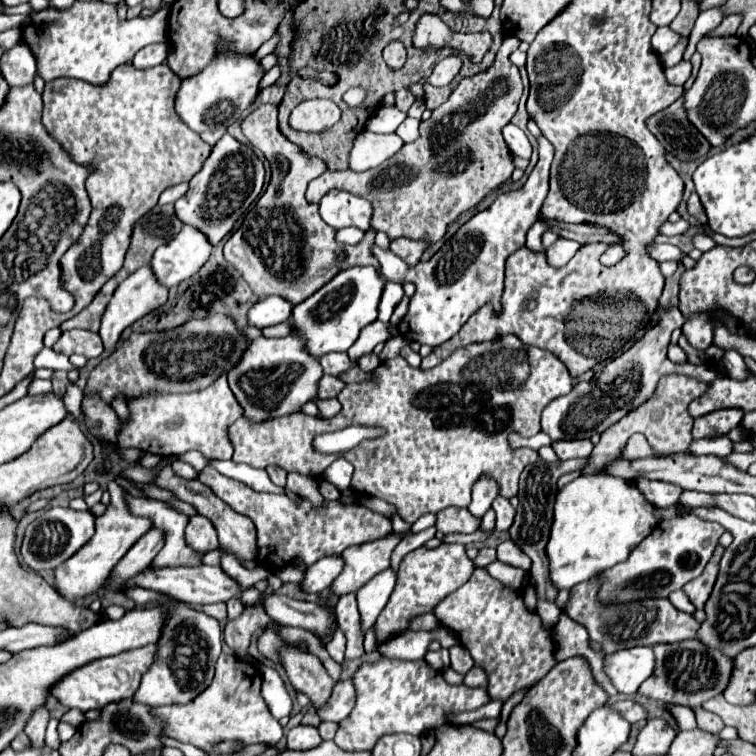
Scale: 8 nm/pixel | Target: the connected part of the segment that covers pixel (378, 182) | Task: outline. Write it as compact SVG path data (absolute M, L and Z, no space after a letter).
M507 36L497 53L495 62L485 72L463 78L459 86L453 90L453 94L449 96L449 100L441 104L439 108L435 108L429 120L421 122L419 126L421 136L413 144L405 144L403 150L395 154L395 158L389 158L375 170L367 170L367 172L353 172L353 170L325 172L317 180L309 182L307 200L319 204L321 194L327 194L327 190L331 188L345 190L345 192L363 196L365 200L373 204L375 212L371 218L371 226L375 230L383 230L391 240L401 236L411 240L427 240L431 244L441 240L445 234L445 228L451 222L455 222L459 214L477 206L491 190L499 188L511 178L511 172L515 168L513 156L501 136L501 130L505 124L509 124L509 120L517 112L517 104L523 92L519 70L507 58L509 52L518 49L520 43L521 41L515 36Z

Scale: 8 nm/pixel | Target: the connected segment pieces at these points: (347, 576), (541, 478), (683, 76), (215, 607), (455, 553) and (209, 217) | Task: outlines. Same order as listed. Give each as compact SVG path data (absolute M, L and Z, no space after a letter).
M391 532L387 538L379 538L375 542L365 542L363 546L351 546L343 550L345 568L331 584L331 592L335 596L343 596L347 592L357 592L363 584L367 584L375 574L389 568L391 550L401 542L403 534Z
M583 458L583 460L567 460L567 462L543 462L543 460L537 460L535 464L529 464L521 478L519 478L519 506L517 506L517 514L515 514L515 520L509 528L509 534L511 534L511 540L533 560L533 568L531 568L531 576L537 580L537 594L541 598L547 598L547 600L555 600L557 592L555 588L551 586L551 578L547 578L547 552L545 552L545 546L547 546L547 538L549 538L549 530L551 530L551 522L553 522L553 504L555 504L555 494L557 494L557 480L559 476L567 474L567 472L573 472L573 470L581 470L585 468L585 464L589 462L589 458Z
M685 60L679 62L673 68L665 68L665 76L671 84L681 84L683 86L687 82L689 74L691 74L691 62L685 62Z
M220 602L220 603L209 604L209 605L194 605L190 603L184 603L184 604L187 604L194 609L203 611L207 615L212 616L219 621L227 620L226 603Z
M441 544L439 548L419 548L405 556L401 562L401 574L397 576L397 586L375 622L377 644L387 642L393 636L405 634L413 618L433 612L433 608L459 586L463 586L473 574L473 562L465 556L465 546L461 544Z
M225 134L211 150L211 156L203 164L203 168L189 182L189 192L175 202L177 216L183 224L191 224L207 234L213 246L223 240L259 196L265 180L265 166L257 158L257 154L247 146Z

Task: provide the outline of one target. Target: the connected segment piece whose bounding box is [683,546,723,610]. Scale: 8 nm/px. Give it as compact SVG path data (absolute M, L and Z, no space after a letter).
M717 546L711 560L707 562L703 574L699 578L695 578L693 582L689 582L687 586L683 586L687 598L695 604L697 610L703 610L711 590L713 590L713 584L717 580L717 574L719 574L719 562L721 562L721 556L723 556L723 546Z

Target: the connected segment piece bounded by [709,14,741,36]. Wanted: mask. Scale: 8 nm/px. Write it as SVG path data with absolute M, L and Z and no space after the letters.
M737 14L737 16L727 16L727 18L721 22L721 26L715 28L709 36L733 36L733 34L737 32L739 24L741 24L741 14Z

